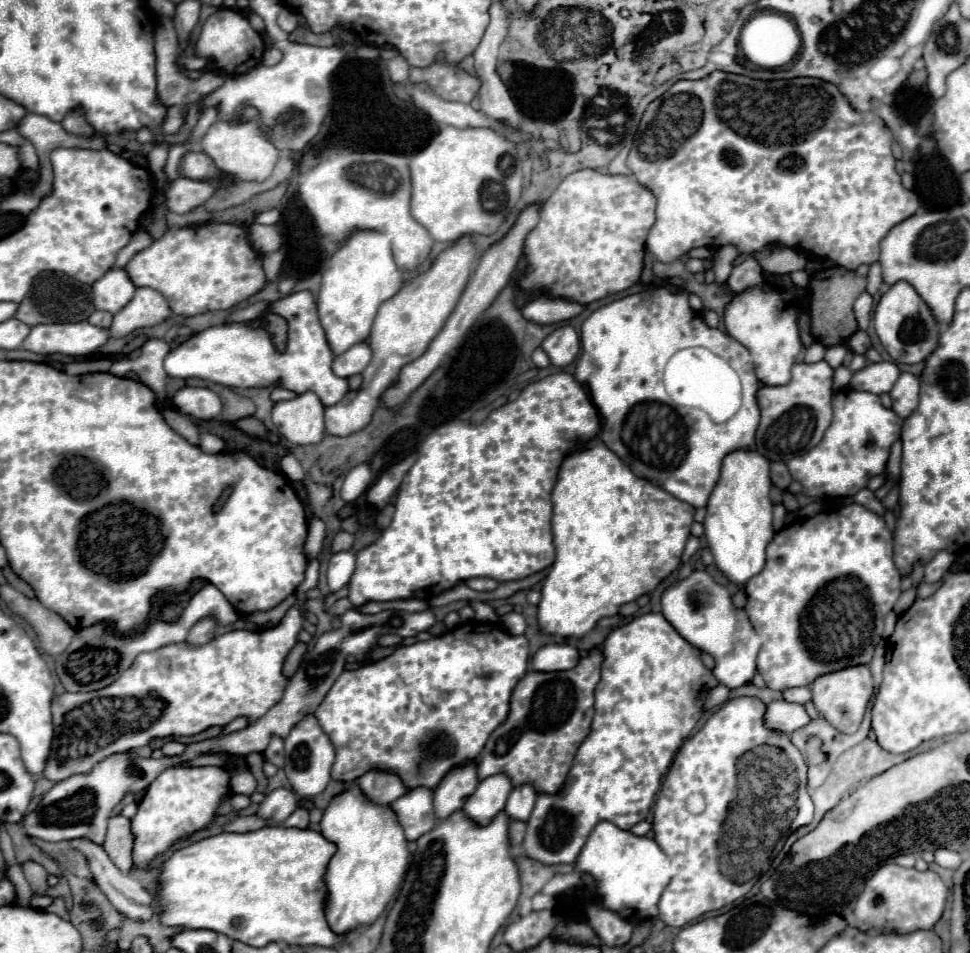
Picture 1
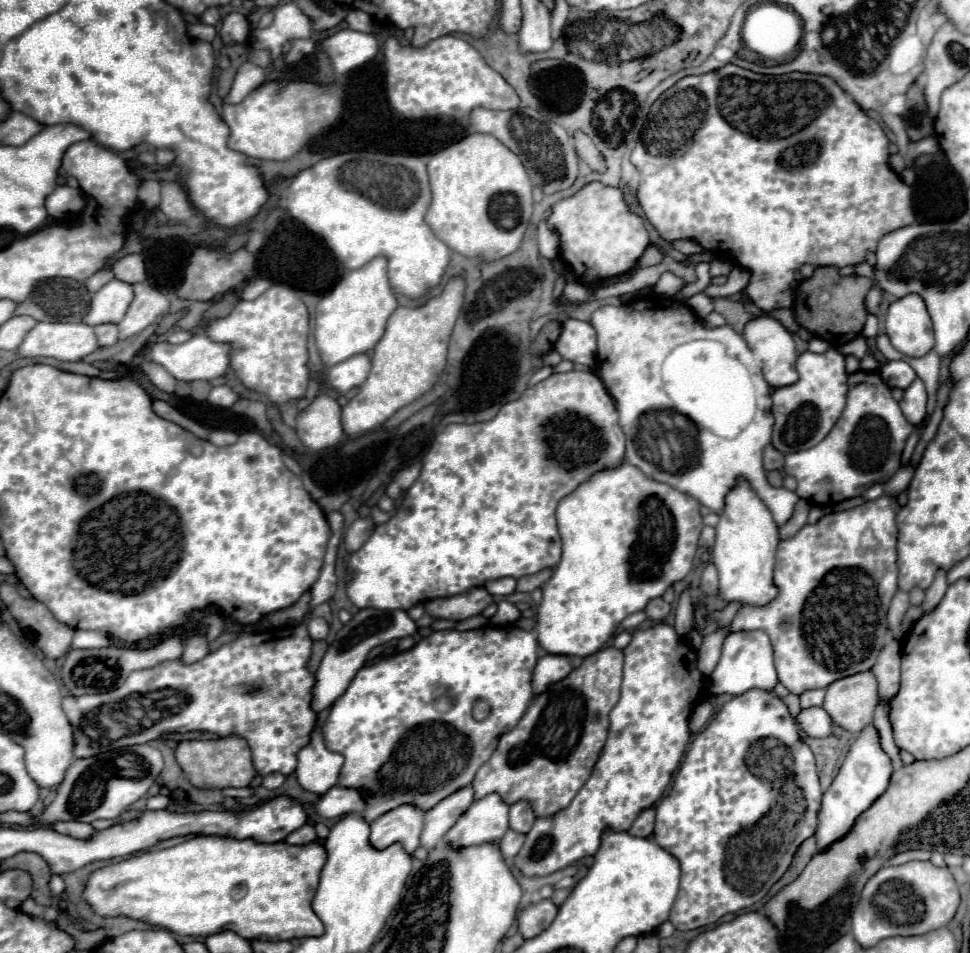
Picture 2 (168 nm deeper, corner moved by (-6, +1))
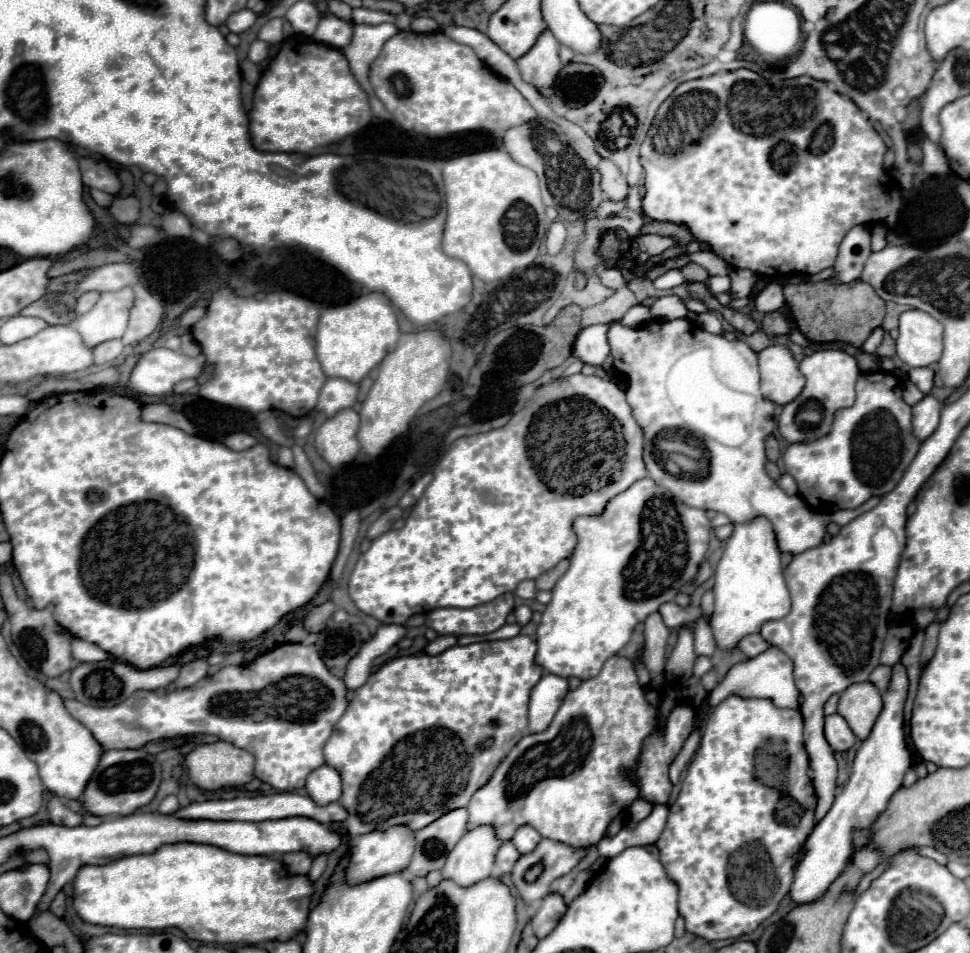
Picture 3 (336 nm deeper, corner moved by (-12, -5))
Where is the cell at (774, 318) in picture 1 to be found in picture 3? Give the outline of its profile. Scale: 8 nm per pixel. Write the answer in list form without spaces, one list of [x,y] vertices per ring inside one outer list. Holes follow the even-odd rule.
[[[770,346],[758,354],[762,396],[778,406],[784,406],[798,398],[804,388],[804,376],[798,370],[798,362],[784,346]]]

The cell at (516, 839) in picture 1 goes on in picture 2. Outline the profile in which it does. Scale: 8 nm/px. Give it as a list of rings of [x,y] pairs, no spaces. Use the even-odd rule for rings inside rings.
[[[508,830],[506,832],[506,836],[502,836],[502,840],[500,840],[500,850],[502,850],[502,854],[504,854],[504,858],[506,860],[510,860],[510,858],[514,858],[518,852],[520,852],[520,848],[522,848],[522,844],[524,844],[524,834],[520,834],[520,832],[514,832],[514,830]]]

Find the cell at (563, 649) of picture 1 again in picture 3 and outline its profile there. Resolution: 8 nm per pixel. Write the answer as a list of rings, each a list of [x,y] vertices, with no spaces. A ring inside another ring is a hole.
[[[544,674],[534,686],[528,704],[528,734],[544,732],[568,692],[568,680]]]

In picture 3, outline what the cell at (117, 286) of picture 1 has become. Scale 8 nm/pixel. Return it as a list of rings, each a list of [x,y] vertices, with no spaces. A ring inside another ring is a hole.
[[[132,288],[100,294],[96,306],[78,318],[76,330],[88,348],[102,342],[122,338],[128,324],[128,310],[132,308]]]

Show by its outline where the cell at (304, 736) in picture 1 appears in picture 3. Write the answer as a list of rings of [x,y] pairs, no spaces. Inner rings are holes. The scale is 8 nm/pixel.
[[[326,764],[320,766],[318,770],[314,770],[308,776],[306,792],[318,806],[326,806],[326,804],[338,802],[340,796],[342,796],[340,774],[336,774],[336,770],[332,766],[326,766]]]

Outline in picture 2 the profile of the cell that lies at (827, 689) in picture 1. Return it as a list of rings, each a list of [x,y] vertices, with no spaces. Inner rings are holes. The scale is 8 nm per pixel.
[[[858,672],[854,676],[846,676],[842,680],[836,680],[826,688],[826,698],[822,708],[830,714],[832,722],[840,728],[858,734],[872,722],[874,706],[878,704],[878,682],[872,672]]]

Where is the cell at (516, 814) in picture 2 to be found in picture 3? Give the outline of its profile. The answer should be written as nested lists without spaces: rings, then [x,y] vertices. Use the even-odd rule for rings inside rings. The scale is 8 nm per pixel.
[[[520,826],[520,830],[516,830],[516,834],[512,838],[512,844],[516,846],[516,850],[520,854],[528,854],[538,846],[540,840],[542,840],[540,834],[536,834],[536,830],[532,830],[532,826]]]

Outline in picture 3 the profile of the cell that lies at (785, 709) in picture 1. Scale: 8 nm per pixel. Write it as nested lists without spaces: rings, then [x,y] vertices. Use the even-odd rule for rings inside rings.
[[[840,714],[826,716],[826,738],[834,752],[846,752],[858,742],[858,738]]]

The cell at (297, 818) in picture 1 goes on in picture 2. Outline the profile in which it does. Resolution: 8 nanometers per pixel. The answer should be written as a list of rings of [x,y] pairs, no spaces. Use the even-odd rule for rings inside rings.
[[[304,824],[302,828],[288,834],[288,838],[286,838],[288,844],[308,844],[308,842],[314,842],[314,840],[316,840],[316,832],[314,832],[312,824]]]

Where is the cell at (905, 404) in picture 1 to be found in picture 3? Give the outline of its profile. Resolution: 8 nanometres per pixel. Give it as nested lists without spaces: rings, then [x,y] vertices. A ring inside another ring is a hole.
[[[932,394],[924,396],[924,400],[912,406],[912,428],[918,440],[926,440],[934,434],[940,424],[940,410],[942,404]]]

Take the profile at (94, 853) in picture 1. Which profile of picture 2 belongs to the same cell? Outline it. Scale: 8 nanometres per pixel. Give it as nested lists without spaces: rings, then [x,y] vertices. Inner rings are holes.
[[[54,824],[54,830],[60,832],[60,834],[66,834],[70,838],[76,838],[76,840],[88,840],[94,836],[96,828],[90,826],[90,824]]]

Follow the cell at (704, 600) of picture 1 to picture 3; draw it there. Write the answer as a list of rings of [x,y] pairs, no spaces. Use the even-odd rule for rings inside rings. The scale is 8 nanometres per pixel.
[[[776,646],[768,648],[766,652],[762,652],[760,656],[736,664],[730,668],[730,672],[726,674],[724,682],[720,682],[708,696],[708,704],[710,706],[718,706],[724,698],[728,698],[728,694],[740,694],[740,696],[754,696],[754,698],[772,698],[776,702],[776,706],[780,708],[792,708],[792,710],[800,710],[800,692],[794,684],[794,664],[792,660]]]

